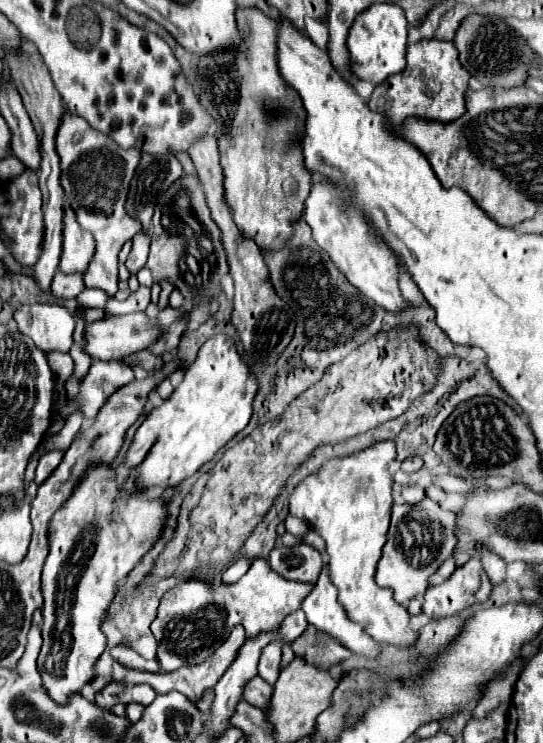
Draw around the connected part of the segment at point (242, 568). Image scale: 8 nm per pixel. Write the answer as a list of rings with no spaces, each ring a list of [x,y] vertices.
[[[246,558],[236,560],[234,564],[230,564],[230,566],[224,570],[224,574],[222,574],[222,582],[224,582],[224,584],[232,584],[232,582],[240,580],[240,578],[248,572],[248,568],[250,568],[250,562],[248,562]]]

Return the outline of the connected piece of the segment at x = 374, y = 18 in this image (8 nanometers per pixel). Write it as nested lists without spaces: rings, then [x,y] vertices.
[[[376,2],[368,10],[364,10],[350,28],[348,34],[348,50],[352,56],[352,72],[360,80],[368,80],[372,84],[380,84],[394,72],[400,72],[406,64],[406,42],[408,36],[408,20],[404,10],[398,4]]]

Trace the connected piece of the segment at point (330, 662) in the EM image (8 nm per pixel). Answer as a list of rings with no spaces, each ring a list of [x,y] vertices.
[[[308,626],[300,638],[290,642],[290,648],[296,656],[306,660],[308,664],[314,664],[316,668],[324,670],[352,656],[352,652],[344,648],[338,640],[316,630],[314,626]]]

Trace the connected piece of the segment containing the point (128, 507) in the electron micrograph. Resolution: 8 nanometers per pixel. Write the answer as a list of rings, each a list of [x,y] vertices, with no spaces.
[[[98,466],[88,470],[70,500],[52,518],[48,530],[50,554],[42,572],[44,644],[38,656],[38,670],[56,702],[64,702],[68,694],[78,692],[94,676],[92,666],[106,648],[102,618],[114,600],[116,582],[158,540],[164,516],[160,490],[138,490],[124,500],[114,484],[114,470]]]

